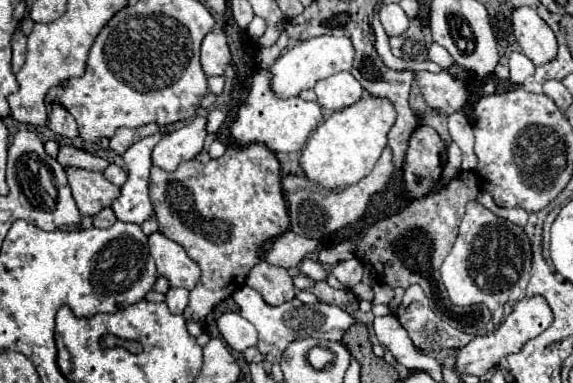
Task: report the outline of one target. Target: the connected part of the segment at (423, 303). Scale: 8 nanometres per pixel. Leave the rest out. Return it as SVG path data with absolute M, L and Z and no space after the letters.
M409 286L397 308L397 320L409 332L415 348L433 354L439 350L461 350L473 340L471 334L463 334L443 322L431 308L429 300L419 286Z

